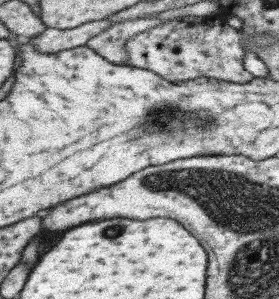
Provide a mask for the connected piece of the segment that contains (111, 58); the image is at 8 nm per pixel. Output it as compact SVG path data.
M136 18L134 20L114 23L113 27L110 27L106 32L90 37L86 41L86 46L109 63L127 65L125 63L125 52L123 51L124 42L146 29L161 25L161 23L165 22L151 18Z

